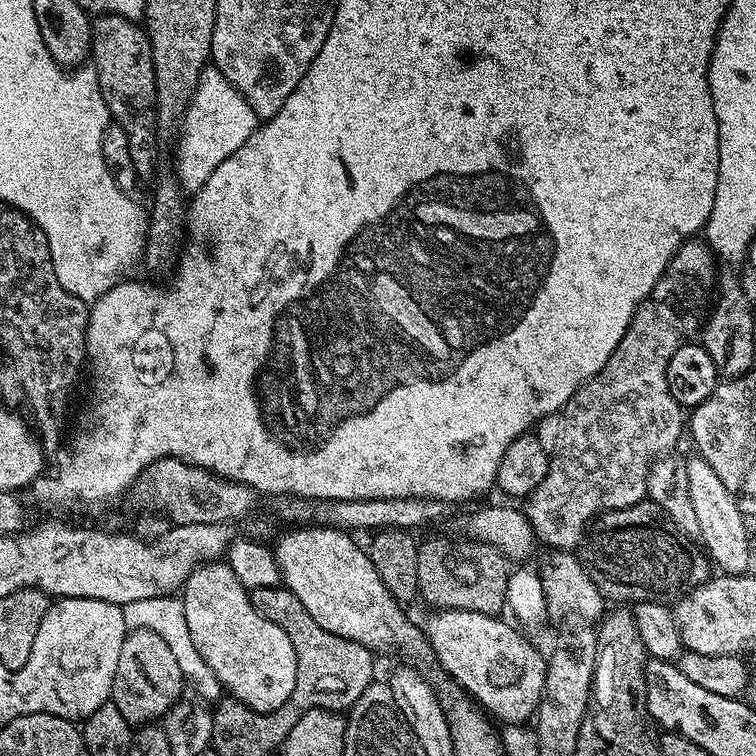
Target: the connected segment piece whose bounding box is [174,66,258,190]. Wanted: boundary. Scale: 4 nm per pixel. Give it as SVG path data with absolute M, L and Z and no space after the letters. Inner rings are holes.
M214 66L205 67L204 72L198 78L198 86L192 95L192 101L188 103L188 109L184 111L182 127L178 132L178 143L175 145L177 148L174 175L180 181L181 188L185 190L201 188L206 178L210 178L210 174L214 174L214 170L222 166L222 162L226 162L226 158L230 158L230 154L234 154L234 150L238 150L238 146L246 142L246 138L250 138L250 134L257 126L256 109L251 108L245 102L242 94L219 70Z

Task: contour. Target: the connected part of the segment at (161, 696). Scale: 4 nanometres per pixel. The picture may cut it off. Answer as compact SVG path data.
M131 630L122 642L122 654L118 654L118 670L114 674L110 702L118 706L118 714L126 718L133 726L143 726L149 722L159 721L185 695L186 681L178 661L174 658L174 650L166 646L163 638L158 638L154 630Z

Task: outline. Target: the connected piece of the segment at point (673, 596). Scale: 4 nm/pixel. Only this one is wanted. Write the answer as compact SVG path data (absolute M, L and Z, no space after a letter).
M644 506L635 508L609 508L591 521L582 544L582 559L590 582L598 586L605 601L621 600L621 605L635 606L642 602L658 602L671 605L685 592L694 591L699 584L709 579L710 560L699 547L691 548L689 541L682 538L675 528L662 522L659 515L651 516Z

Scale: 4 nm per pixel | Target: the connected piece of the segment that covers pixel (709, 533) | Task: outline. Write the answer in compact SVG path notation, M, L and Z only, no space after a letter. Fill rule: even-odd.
M699 454L693 455L693 460L687 461L686 479L690 482L690 499L698 518L698 538L701 543L704 542L703 547L711 563L715 567L717 564L721 573L730 576L745 575L752 564L752 544L748 541L749 521L740 512L734 498L710 466L710 462L706 462Z

